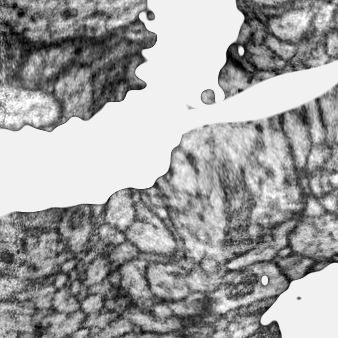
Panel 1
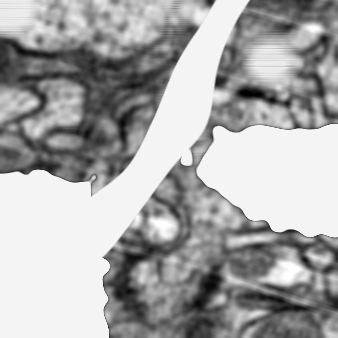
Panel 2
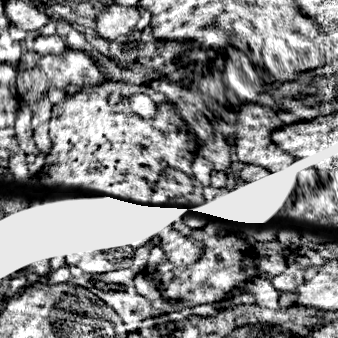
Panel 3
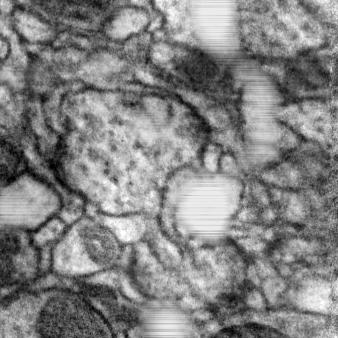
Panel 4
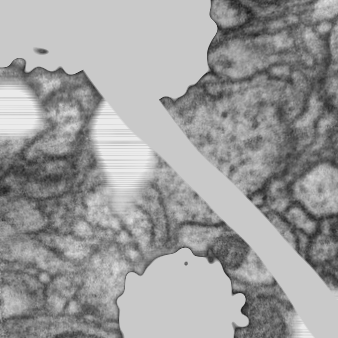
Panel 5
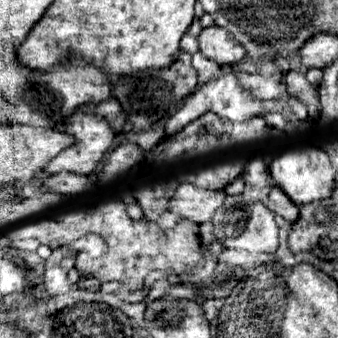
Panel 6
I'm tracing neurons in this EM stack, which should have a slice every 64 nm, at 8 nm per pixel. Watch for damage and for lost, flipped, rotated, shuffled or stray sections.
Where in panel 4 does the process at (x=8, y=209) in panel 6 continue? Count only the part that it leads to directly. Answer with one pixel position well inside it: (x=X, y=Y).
(x=293, y=208)

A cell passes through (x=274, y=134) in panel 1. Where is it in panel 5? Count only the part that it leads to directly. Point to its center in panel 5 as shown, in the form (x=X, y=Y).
(x=228, y=146)

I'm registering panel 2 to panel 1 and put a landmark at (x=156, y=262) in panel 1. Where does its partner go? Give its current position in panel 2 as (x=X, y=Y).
(x=165, y=251)

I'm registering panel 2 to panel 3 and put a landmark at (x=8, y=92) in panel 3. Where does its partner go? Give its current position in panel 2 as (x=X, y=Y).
(x=328, y=91)

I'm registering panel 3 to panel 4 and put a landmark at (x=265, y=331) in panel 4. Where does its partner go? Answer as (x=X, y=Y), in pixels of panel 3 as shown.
(x=277, y=330)

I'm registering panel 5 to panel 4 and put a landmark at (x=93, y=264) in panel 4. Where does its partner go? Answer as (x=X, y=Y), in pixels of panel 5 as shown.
(x=237, y=271)

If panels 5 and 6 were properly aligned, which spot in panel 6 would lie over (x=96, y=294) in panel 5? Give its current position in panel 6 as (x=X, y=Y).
(x=97, y=256)

